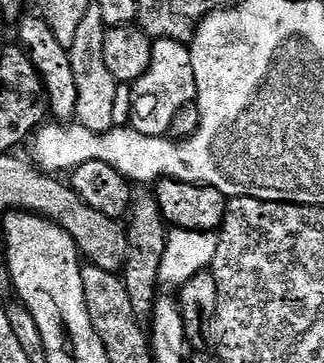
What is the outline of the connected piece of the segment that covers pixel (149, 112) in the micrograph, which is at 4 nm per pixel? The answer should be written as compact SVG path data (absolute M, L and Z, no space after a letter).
M157 39L152 45L150 69L146 69L137 83L131 84L132 118L130 125L138 133L149 135L155 139L167 136L170 121L174 121L174 113L182 109L182 105L193 102L196 98L196 82L194 81L194 65L188 43L179 43L173 39Z

